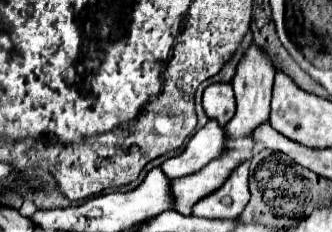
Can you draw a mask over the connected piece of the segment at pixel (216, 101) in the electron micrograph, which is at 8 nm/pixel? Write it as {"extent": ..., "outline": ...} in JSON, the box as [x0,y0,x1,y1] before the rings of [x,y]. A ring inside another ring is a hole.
{"extent":[202,82,236,126],"outline":[[[230,82],[210,84],[204,90],[202,106],[204,106],[208,118],[216,118],[216,120],[220,120],[222,126],[226,126],[228,120],[236,112],[236,100],[234,100],[234,92],[232,92],[232,84]]]}

